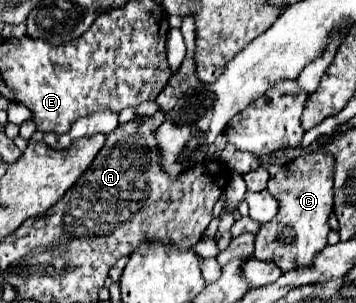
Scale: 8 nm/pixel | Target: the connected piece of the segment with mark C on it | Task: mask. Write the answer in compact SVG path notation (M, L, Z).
M315 152L287 162L271 176L267 190L279 202L279 212L271 222L261 224L253 252L259 260L273 262L283 272L289 272L291 268L309 266L313 256L327 246L327 220L333 212L333 172L335 160L327 152Z

